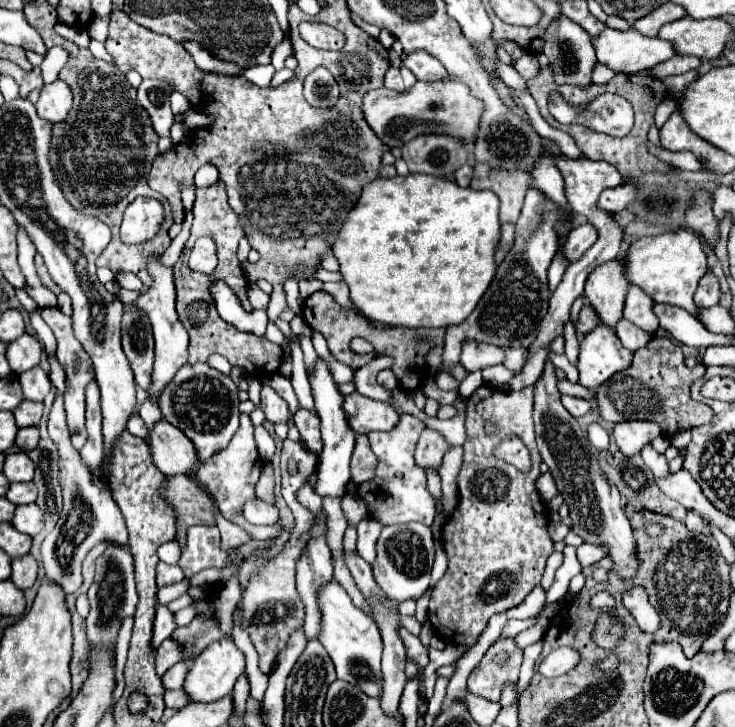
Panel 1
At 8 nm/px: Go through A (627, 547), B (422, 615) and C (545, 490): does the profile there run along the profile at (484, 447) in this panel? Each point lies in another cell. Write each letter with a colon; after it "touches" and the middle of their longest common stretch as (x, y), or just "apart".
A: touches (533, 425)
B: touches (428, 607)
C: touches (538, 492)

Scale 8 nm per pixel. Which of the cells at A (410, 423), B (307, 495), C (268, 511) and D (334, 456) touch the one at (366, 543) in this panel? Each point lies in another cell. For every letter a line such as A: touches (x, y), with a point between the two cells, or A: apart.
A: touches (376, 521)
B: apart
C: apart
D: apart

